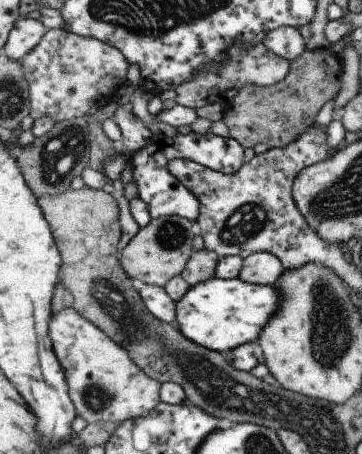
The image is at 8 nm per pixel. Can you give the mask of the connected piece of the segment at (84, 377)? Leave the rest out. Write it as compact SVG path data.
M74 307L52 316L50 330L55 353L67 373L77 414L88 424L135 420L148 416L162 402L162 383L142 370L124 345L110 338Z

